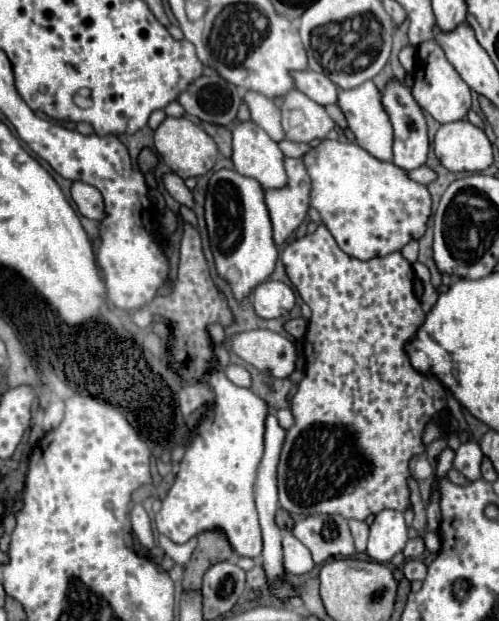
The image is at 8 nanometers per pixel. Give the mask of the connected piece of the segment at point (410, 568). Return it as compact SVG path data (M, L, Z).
M418 559L406 561L404 567L402 567L402 571L404 571L404 577L406 577L408 581L416 581L416 579L422 581L422 579L426 577L426 565L424 565L422 561L418 561Z

